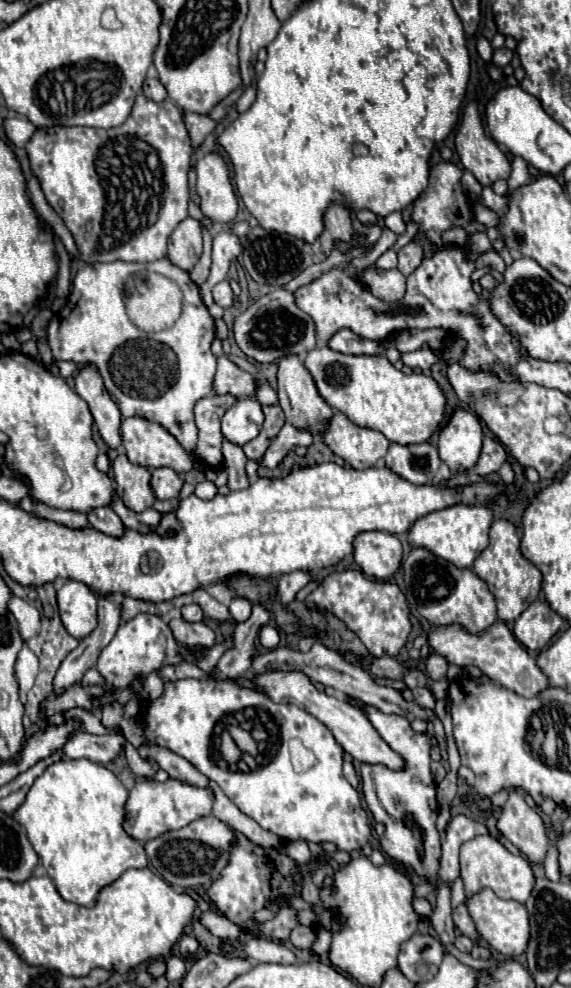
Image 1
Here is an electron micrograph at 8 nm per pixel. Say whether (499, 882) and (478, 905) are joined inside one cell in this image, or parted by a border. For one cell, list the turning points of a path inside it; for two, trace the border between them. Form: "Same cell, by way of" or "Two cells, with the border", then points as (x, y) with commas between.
Two cells, with the border (467, 899), (478, 894), (480, 890), (489, 888), (494, 891), (496, 896), (504, 900), (515, 900), (525, 904)

